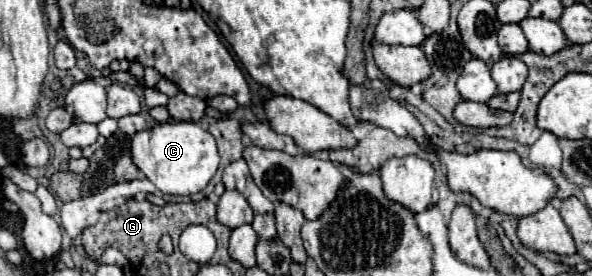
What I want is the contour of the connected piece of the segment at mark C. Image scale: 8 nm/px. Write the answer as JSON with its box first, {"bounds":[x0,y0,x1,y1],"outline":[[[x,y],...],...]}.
{"bounds":[131,121,219,195],"outline":[[[167,121],[151,129],[143,129],[131,139],[133,163],[145,177],[161,191],[171,195],[193,195],[207,187],[219,167],[219,153],[215,139],[199,123],[193,121]]]}

